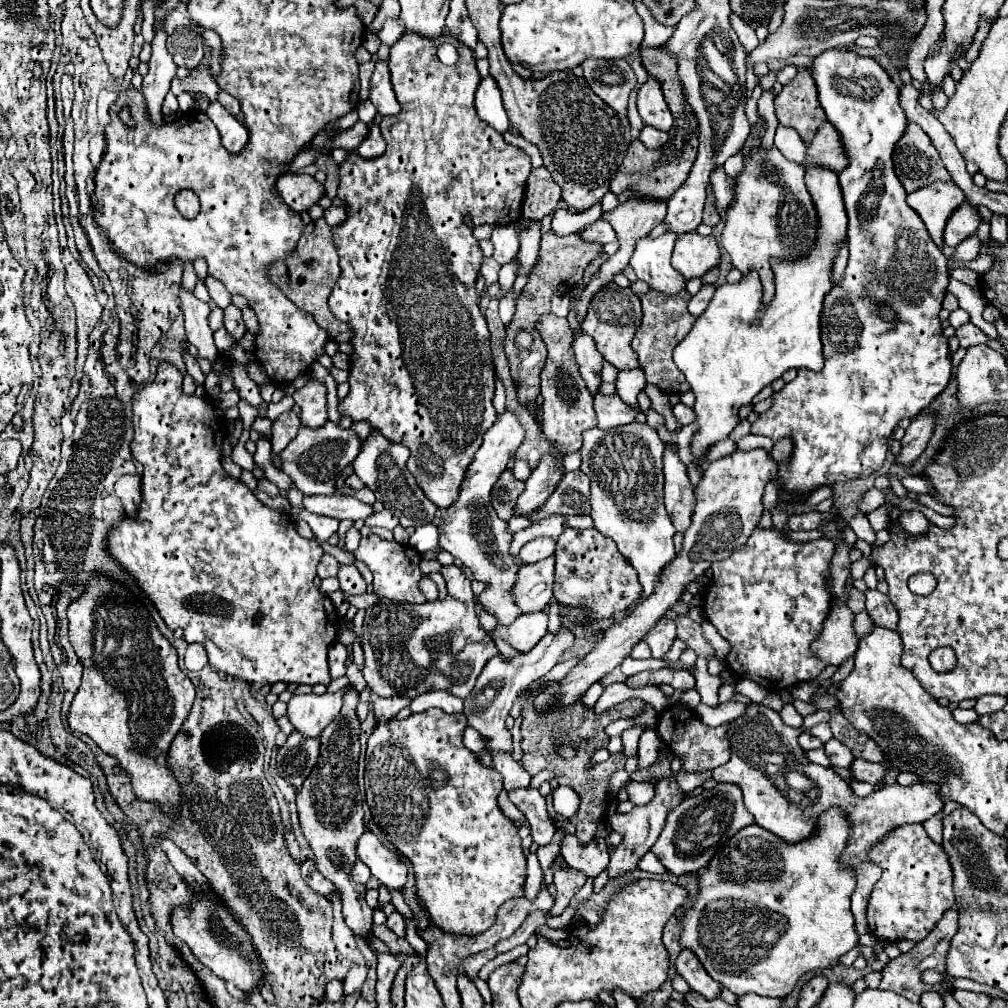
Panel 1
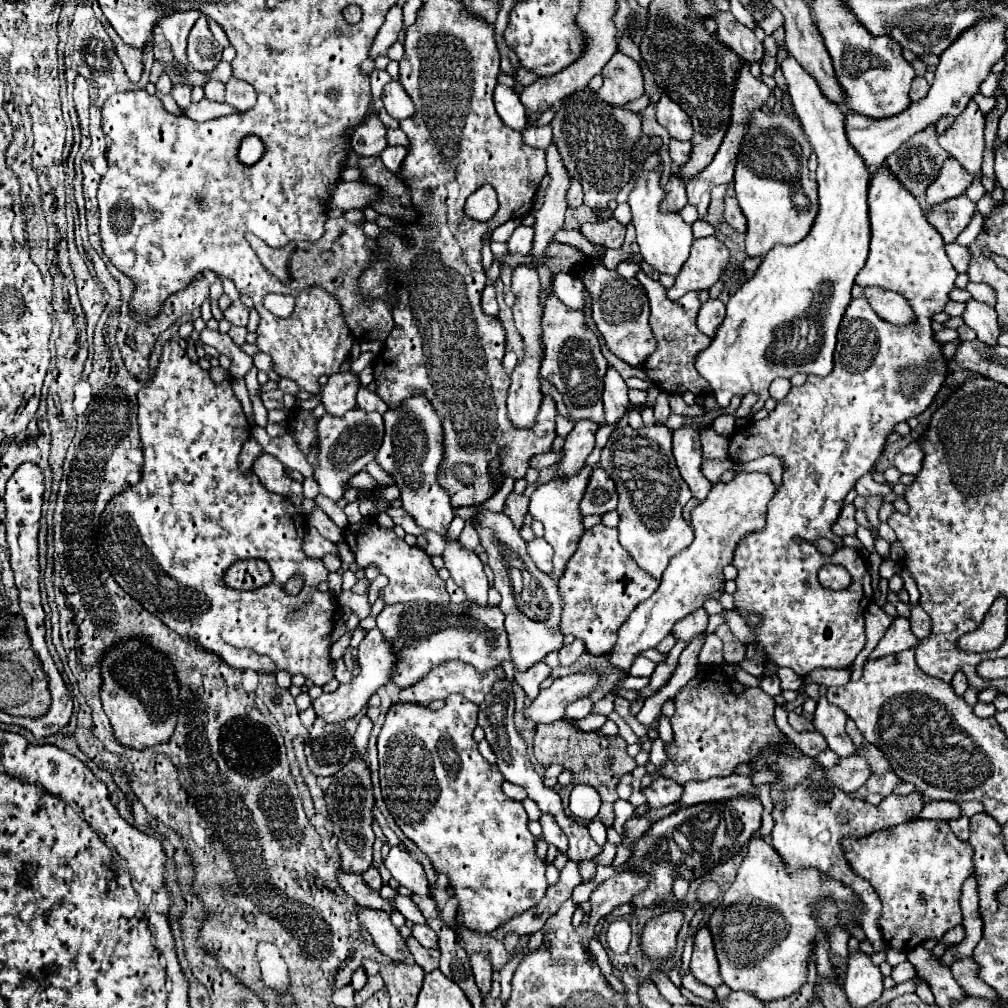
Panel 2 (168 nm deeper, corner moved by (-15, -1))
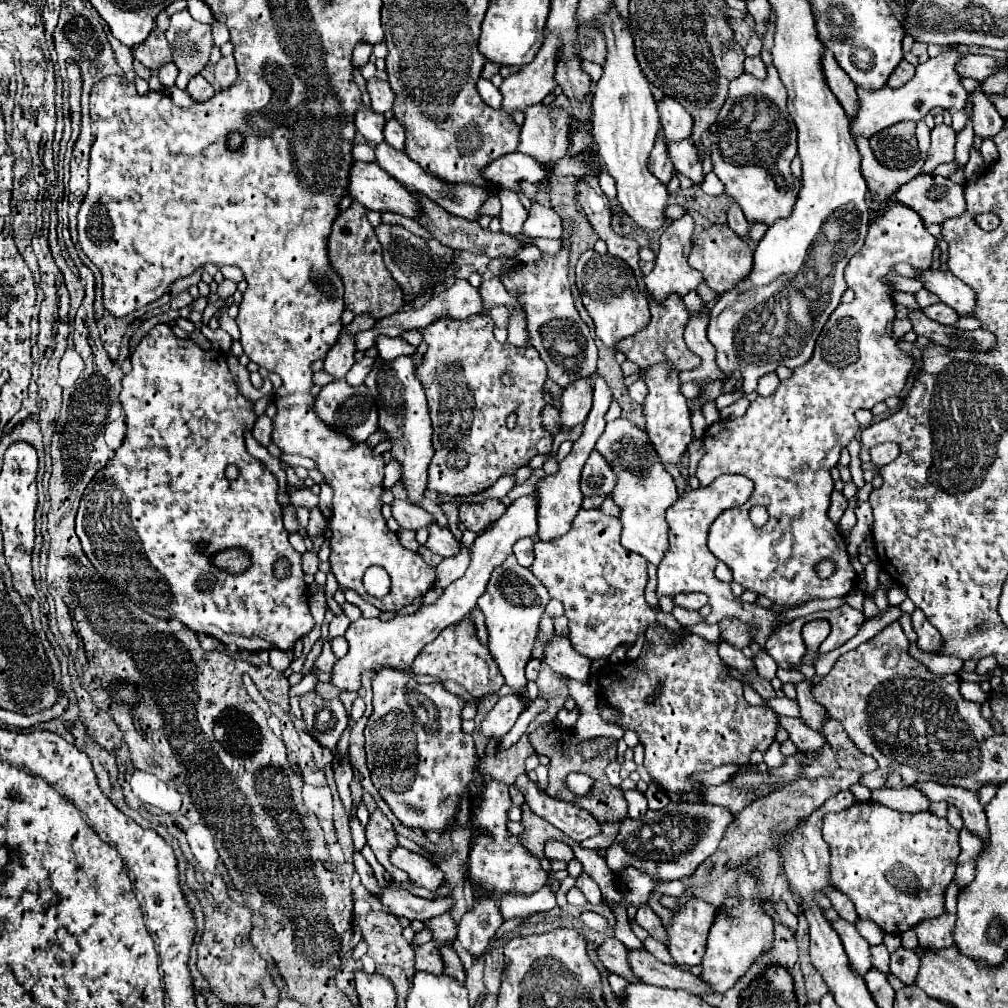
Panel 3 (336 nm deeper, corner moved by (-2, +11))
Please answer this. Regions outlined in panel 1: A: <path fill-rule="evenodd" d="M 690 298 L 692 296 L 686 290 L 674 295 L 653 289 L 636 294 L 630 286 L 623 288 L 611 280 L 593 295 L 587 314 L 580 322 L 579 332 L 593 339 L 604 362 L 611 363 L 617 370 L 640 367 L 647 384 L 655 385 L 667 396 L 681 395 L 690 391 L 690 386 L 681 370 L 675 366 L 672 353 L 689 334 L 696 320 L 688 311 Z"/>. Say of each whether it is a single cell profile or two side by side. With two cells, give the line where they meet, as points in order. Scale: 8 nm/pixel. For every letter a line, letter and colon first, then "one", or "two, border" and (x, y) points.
A: two, border (638, 294), (641, 318), (630, 345), (637, 355), (639, 366)

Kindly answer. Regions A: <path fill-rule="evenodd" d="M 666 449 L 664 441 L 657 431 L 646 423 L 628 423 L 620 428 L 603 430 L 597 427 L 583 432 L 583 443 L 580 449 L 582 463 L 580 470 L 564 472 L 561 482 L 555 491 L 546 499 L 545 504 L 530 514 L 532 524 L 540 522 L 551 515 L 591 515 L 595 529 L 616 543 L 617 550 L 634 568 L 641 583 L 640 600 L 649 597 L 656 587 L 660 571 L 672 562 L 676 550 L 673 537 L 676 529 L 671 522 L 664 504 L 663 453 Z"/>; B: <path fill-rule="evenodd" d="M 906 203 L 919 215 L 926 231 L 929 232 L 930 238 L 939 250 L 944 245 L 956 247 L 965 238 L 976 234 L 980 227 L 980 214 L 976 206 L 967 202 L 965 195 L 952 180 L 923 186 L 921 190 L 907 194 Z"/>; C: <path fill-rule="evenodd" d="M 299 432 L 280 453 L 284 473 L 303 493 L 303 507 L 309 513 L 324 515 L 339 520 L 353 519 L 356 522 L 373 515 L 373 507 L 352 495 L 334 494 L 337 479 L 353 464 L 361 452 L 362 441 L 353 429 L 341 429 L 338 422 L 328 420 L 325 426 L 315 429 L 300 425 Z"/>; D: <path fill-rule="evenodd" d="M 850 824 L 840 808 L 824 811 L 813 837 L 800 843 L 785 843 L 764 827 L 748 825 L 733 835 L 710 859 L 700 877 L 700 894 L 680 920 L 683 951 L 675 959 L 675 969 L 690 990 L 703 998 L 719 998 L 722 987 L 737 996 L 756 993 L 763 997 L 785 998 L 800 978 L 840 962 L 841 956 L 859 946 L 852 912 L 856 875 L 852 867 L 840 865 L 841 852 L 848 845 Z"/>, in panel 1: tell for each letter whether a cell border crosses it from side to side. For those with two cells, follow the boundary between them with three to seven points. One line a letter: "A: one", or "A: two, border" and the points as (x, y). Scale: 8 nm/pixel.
A: two, border (579, 470), (589, 480), (590, 513)
B: two, border (965, 199), (948, 216), (942, 234), (944, 244)
C: two, border (333, 494), (319, 495), (305, 496)
D: two, border (683, 948), (688, 948), (697, 957), (702, 967), (722, 986)

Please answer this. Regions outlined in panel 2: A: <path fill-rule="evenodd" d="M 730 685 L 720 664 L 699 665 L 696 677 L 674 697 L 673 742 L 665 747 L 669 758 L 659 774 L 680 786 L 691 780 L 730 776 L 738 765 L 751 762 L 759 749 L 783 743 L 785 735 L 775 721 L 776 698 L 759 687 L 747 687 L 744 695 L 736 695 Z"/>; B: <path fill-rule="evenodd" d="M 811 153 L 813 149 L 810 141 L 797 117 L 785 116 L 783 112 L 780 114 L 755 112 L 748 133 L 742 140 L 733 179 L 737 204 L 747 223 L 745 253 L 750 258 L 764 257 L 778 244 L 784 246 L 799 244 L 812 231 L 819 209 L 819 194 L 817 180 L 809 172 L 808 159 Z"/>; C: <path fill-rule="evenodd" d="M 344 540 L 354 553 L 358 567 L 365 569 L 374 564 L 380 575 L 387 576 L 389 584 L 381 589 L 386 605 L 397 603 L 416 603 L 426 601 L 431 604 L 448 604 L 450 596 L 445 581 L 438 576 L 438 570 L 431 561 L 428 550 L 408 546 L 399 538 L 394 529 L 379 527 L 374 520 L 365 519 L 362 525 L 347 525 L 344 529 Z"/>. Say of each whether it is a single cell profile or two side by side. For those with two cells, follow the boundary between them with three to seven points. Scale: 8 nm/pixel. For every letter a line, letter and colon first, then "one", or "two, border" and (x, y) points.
A: one
B: one
C: one

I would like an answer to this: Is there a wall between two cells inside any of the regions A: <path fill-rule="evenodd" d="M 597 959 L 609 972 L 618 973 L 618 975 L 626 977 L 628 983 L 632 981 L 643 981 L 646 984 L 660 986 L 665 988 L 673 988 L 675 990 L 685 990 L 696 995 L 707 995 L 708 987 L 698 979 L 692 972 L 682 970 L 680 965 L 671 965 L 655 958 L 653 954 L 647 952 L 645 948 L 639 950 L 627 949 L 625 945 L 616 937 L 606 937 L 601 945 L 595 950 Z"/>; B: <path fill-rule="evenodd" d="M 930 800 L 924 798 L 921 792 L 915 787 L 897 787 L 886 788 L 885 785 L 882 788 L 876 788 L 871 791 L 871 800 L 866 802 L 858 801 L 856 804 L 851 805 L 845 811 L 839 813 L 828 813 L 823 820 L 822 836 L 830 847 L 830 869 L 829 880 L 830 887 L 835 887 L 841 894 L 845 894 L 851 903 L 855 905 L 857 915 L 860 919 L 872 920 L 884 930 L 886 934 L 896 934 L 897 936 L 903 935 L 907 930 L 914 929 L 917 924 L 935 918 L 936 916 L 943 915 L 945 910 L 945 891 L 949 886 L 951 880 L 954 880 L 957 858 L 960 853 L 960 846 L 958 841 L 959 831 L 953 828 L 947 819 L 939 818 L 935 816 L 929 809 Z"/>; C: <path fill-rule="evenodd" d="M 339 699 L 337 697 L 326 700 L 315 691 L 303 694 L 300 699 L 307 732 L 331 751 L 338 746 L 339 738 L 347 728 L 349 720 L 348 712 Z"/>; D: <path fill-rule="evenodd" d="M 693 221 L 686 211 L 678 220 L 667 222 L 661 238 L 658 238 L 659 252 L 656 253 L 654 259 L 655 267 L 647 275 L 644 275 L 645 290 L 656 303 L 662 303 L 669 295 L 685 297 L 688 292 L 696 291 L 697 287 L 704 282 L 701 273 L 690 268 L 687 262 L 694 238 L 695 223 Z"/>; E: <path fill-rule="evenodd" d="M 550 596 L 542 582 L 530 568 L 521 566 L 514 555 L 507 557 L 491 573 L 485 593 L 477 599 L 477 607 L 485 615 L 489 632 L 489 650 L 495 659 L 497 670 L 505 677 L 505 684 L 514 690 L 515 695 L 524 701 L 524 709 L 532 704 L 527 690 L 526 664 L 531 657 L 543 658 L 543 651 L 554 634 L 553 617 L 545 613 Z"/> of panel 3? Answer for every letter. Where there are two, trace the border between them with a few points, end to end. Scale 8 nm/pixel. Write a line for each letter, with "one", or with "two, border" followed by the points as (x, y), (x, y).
A: two, border (628, 949), (626, 955), (627, 966), (637, 979)
B: two, border (871, 800), (904, 812), (927, 809)
C: one
D: one
E: two, border (544, 612), (538, 619), (538, 630), (530, 652), (532, 656)

